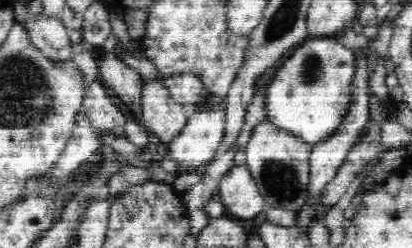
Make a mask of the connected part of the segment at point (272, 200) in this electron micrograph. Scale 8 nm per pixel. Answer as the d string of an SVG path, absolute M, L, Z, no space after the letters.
M264 115L263 119L251 128L251 134L244 146L243 152L247 154L245 166L257 184L259 193L265 198L267 207L286 206L285 210L298 211L307 204L312 150L310 142L299 138L299 135L290 130L285 130L269 115Z

